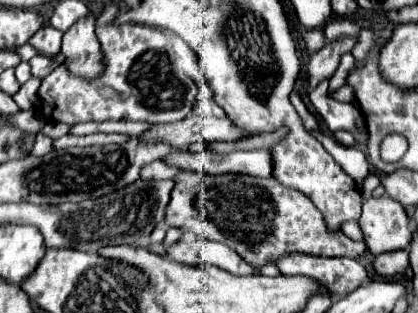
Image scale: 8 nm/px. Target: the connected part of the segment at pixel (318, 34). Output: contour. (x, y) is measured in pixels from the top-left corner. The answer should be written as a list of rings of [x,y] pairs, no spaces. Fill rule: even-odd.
[[[309,29],[309,31],[305,31],[303,33],[303,41],[305,41],[305,49],[307,49],[309,55],[313,55],[319,49],[323,49],[325,43],[327,43],[321,29]]]

